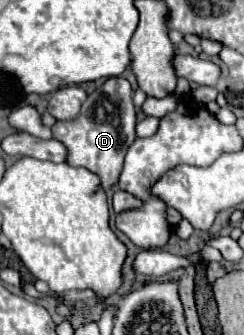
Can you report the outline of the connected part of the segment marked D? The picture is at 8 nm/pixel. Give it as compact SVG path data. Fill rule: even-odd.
M110 77L94 93L88 95L84 107L76 119L58 121L52 127L54 139L68 147L66 163L74 167L84 167L100 177L100 187L104 191L118 183L124 155L136 137L136 111L132 103L132 85L124 77Z

